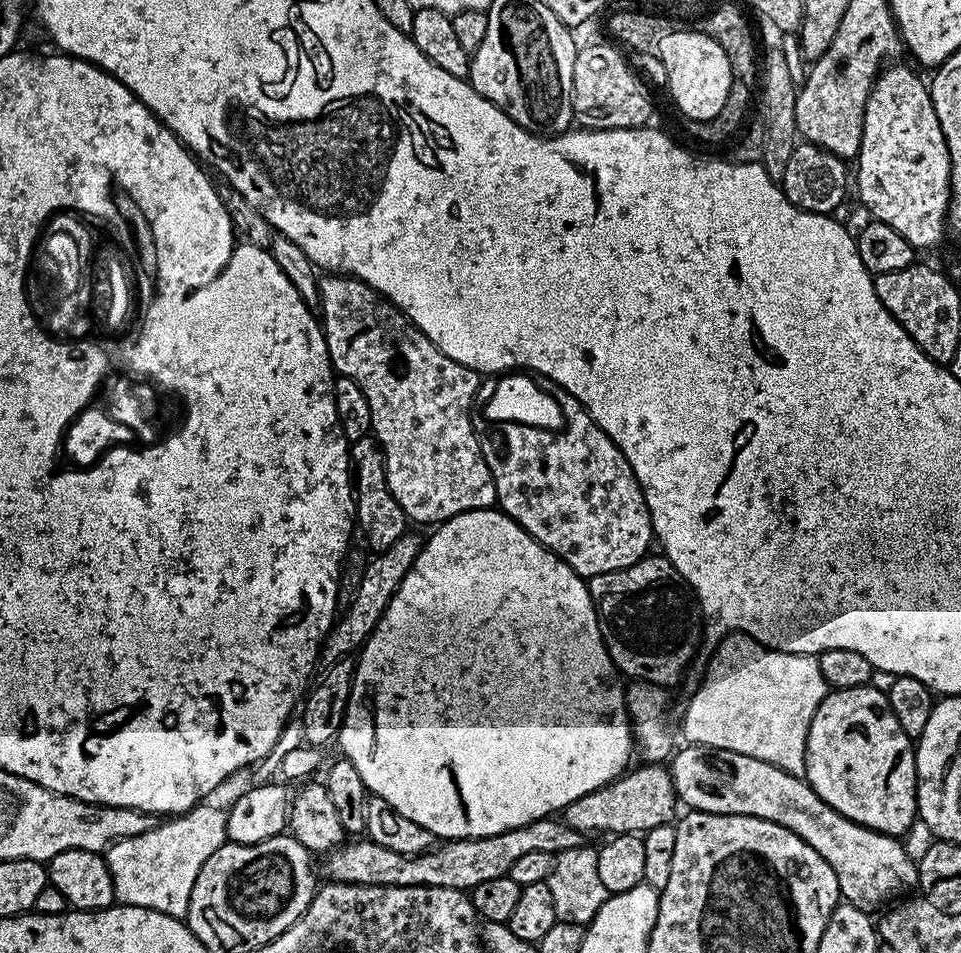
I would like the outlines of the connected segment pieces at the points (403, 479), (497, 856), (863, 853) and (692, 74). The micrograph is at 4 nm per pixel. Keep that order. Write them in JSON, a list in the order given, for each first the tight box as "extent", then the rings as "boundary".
[{"extent":[318,274,496,526],"boundary":[[[324,274],[319,277],[319,282],[318,316],[322,321],[328,356],[332,359],[333,369],[353,380],[362,394],[366,394],[372,432],[384,452],[390,494],[394,494],[394,502],[402,506],[404,515],[413,525],[439,526],[463,512],[493,507],[496,487],[473,416],[481,373],[442,354],[442,350],[422,335],[396,305],[358,277]]]},{"extent":[326,818,581,890],"boundary":[[[545,818],[530,822],[526,826],[518,826],[514,830],[506,830],[502,834],[479,836],[473,840],[440,842],[417,856],[397,854],[395,850],[386,850],[386,846],[378,846],[378,842],[367,838],[352,838],[331,849],[326,859],[328,872],[332,875],[329,877],[337,884],[470,890],[489,878],[509,875],[514,862],[518,862],[518,858],[523,858],[525,854],[534,854],[534,850],[557,854],[581,844],[581,833],[575,832],[563,819]]]},{"extent":[670,744,917,914],"boundary":[[[688,744],[679,752],[680,749],[671,757],[670,771],[679,803],[685,809],[693,812],[726,814],[727,816],[753,816],[762,818],[766,822],[774,822],[794,834],[798,834],[798,838],[802,838],[802,842],[814,846],[814,850],[818,850],[818,854],[822,854],[822,858],[826,858],[826,862],[830,862],[834,874],[838,874],[841,897],[858,910],[869,914],[875,913],[875,908],[883,909],[889,902],[911,893],[908,891],[917,887],[917,861],[907,856],[905,845],[897,837],[875,832],[838,814],[838,810],[834,810],[826,802],[822,802],[822,798],[818,798],[816,791],[808,785],[807,779],[787,773],[786,770],[772,765],[770,762],[760,761],[758,758],[748,757],[746,754],[735,753],[734,750]]]},{"extent":[655,30,734,120],"boundary":[[[695,30],[668,31],[657,41],[655,51],[660,52],[660,64],[668,79],[668,92],[684,118],[709,120],[718,114],[718,110],[722,110],[722,106],[726,106],[734,77],[726,50],[722,50],[714,38]]]}]

